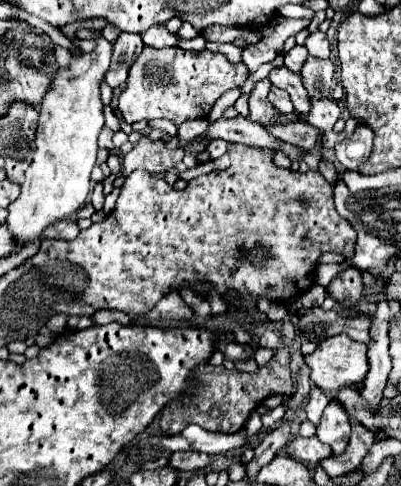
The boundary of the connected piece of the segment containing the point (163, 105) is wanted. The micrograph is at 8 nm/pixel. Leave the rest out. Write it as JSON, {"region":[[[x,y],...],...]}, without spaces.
{"region":[[[144,47],[130,67],[126,89],[120,95],[118,109],[126,123],[150,121],[150,119],[170,119],[180,125],[186,119],[208,117],[214,101],[234,89],[242,87],[248,79],[248,69],[244,63],[232,65],[222,53],[210,51],[184,51],[180,47]]]}

